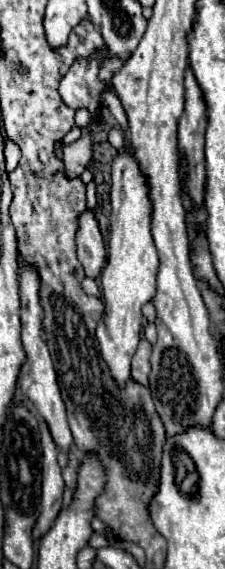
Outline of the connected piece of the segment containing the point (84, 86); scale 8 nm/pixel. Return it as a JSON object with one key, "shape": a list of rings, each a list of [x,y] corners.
{"shape":[[[108,49],[96,51],[96,55],[80,57],[72,63],[70,71],[60,81],[60,97],[72,109],[88,109],[94,121],[100,121],[100,105],[102,95],[110,87],[106,81],[98,77],[102,61],[108,57]]]}

